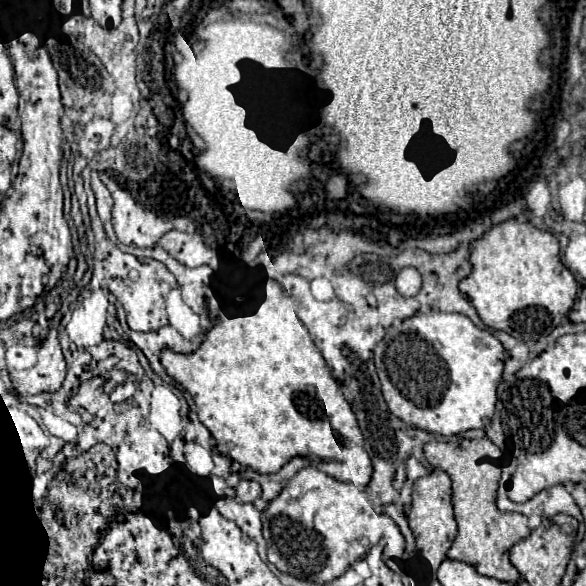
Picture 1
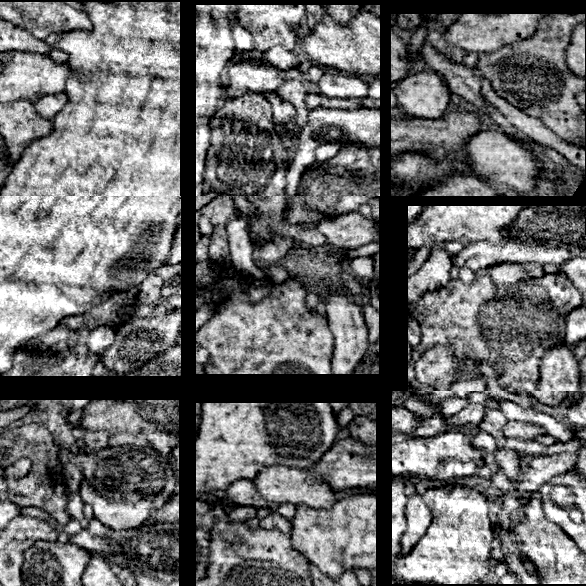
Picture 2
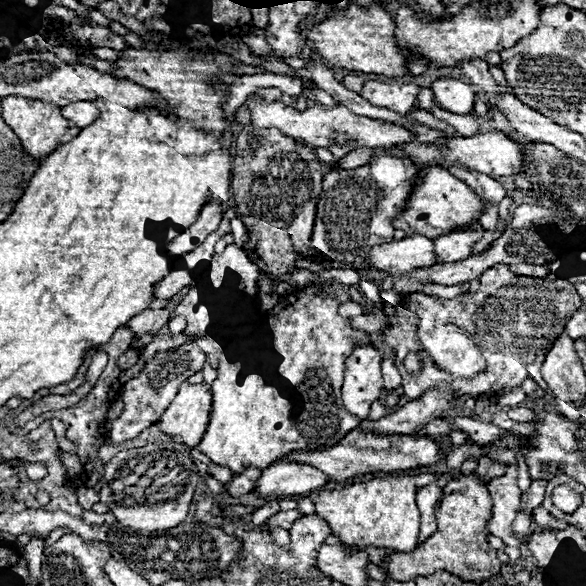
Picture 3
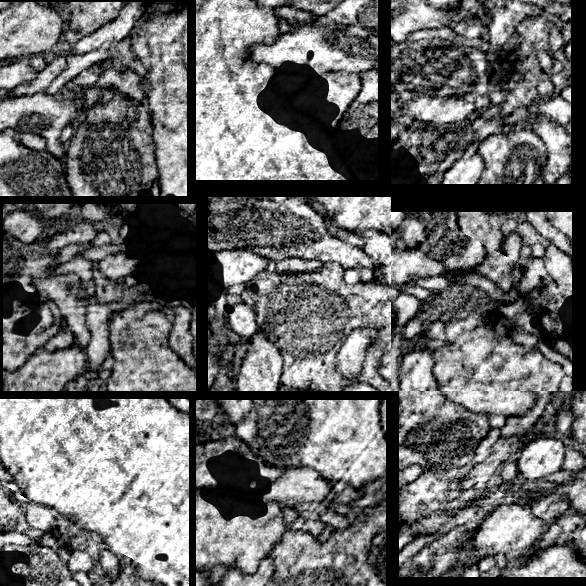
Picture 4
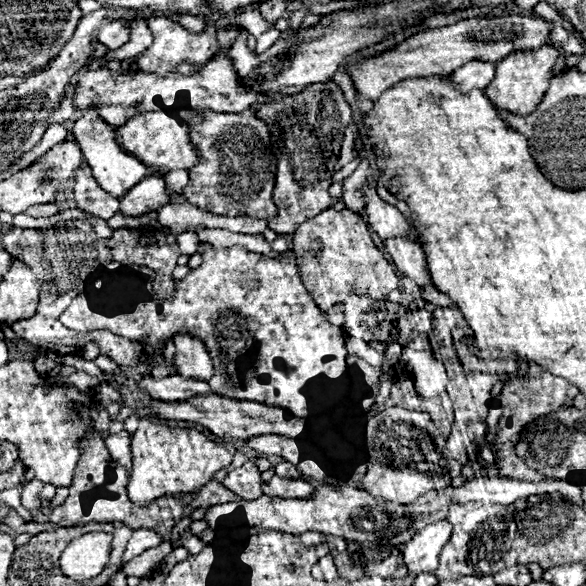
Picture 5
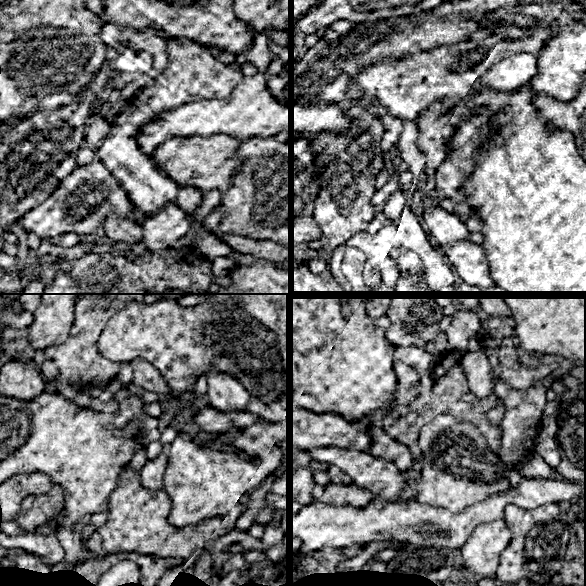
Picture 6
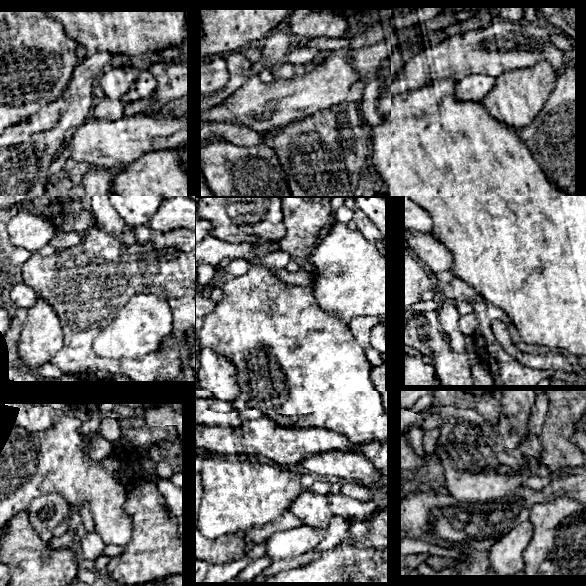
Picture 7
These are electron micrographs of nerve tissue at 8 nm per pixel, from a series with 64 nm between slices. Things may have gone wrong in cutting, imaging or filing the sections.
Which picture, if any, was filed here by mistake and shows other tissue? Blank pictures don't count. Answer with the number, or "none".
1

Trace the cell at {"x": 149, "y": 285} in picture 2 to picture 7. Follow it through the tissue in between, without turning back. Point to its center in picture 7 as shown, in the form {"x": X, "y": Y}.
{"x": 459, "y": 290}

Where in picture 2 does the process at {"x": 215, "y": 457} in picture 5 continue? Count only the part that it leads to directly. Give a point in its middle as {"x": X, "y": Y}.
{"x": 353, "y": 533}

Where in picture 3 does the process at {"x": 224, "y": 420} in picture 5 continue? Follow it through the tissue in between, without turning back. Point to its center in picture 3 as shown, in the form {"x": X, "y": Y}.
{"x": 361, "y": 452}

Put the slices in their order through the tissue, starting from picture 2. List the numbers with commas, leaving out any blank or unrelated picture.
2, 4, 3, 7, 5, 6

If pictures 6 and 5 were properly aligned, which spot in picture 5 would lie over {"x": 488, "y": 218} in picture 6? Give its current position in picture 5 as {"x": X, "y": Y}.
{"x": 438, "y": 223}

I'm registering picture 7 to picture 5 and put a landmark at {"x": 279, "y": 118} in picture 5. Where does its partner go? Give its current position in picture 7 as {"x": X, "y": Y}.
{"x": 296, "y": 148}

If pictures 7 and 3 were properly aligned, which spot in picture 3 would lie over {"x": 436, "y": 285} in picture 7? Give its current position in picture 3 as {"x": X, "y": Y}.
{"x": 160, "y": 318}

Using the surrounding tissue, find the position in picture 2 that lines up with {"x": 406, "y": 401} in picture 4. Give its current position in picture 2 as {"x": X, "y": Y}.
{"x": 564, "y": 38}

